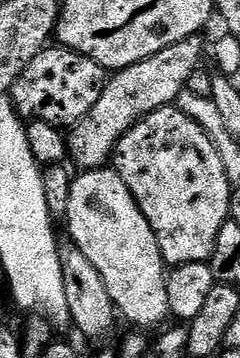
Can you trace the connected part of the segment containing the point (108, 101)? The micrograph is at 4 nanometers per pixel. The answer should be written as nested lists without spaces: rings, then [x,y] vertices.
[[[200,36],[187,38],[170,48],[162,48],[162,52],[125,70],[115,71],[105,81],[104,90],[98,96],[98,104],[90,108],[81,122],[71,127],[66,138],[67,157],[73,158],[81,171],[107,167],[121,136],[131,126],[137,126],[150,112],[173,105],[189,89],[188,81],[204,58],[202,39]]]

